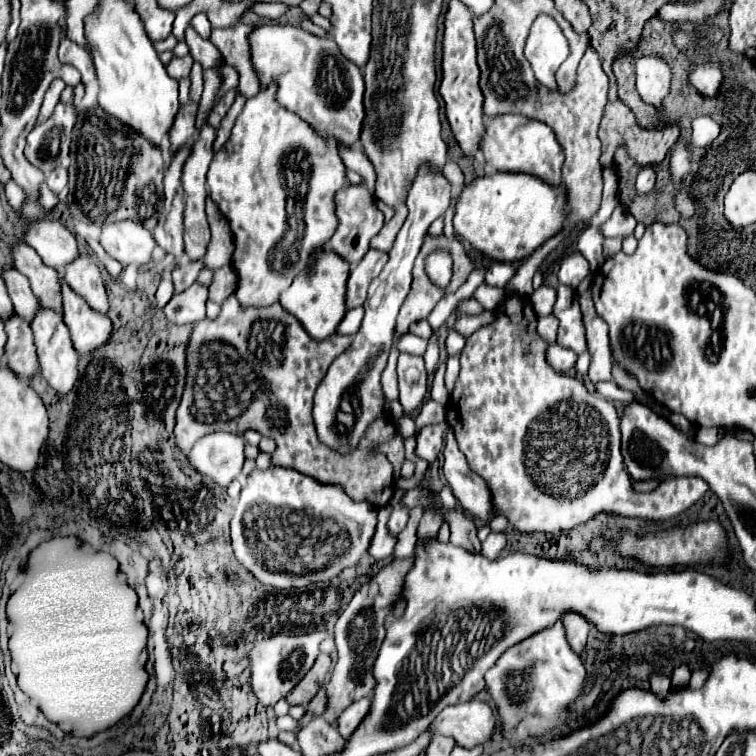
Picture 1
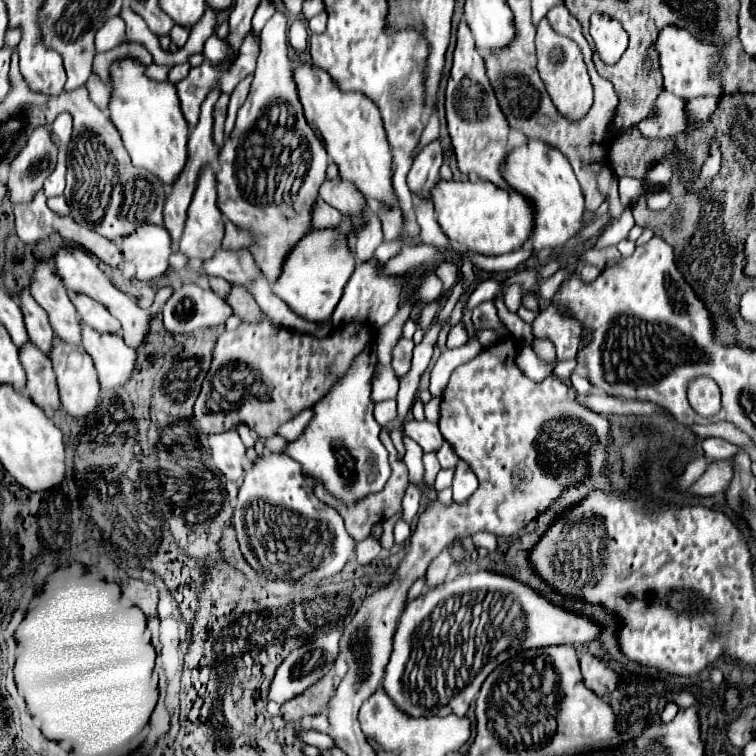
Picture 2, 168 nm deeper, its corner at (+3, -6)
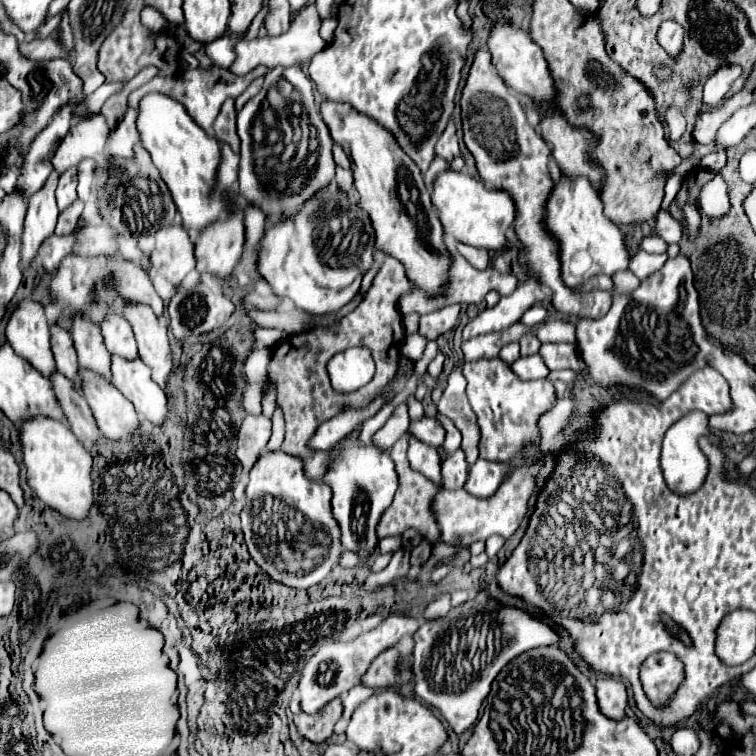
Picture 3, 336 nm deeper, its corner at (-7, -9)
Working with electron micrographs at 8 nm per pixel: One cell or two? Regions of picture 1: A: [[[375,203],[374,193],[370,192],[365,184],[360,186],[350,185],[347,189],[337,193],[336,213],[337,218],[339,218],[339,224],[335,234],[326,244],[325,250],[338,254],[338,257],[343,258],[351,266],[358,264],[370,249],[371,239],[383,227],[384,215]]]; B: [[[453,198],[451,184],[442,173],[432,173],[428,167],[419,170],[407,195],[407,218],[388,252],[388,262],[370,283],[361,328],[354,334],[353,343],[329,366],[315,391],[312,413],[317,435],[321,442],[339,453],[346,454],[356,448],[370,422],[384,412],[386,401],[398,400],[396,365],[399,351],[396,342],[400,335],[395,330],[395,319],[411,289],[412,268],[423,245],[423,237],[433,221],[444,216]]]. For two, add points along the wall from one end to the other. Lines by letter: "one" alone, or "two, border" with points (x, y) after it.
A: one
B: two, border (395, 332), (386, 365), (380, 378), (381, 390), (386, 400)

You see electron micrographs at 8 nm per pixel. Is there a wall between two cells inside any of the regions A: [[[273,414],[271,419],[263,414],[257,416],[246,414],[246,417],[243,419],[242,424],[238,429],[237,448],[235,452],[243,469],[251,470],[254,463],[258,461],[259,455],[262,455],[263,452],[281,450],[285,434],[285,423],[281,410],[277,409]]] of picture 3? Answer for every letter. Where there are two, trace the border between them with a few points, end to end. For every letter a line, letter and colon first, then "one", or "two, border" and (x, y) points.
A: two, border (271, 419), (270, 436), (264, 448), (266, 450)

